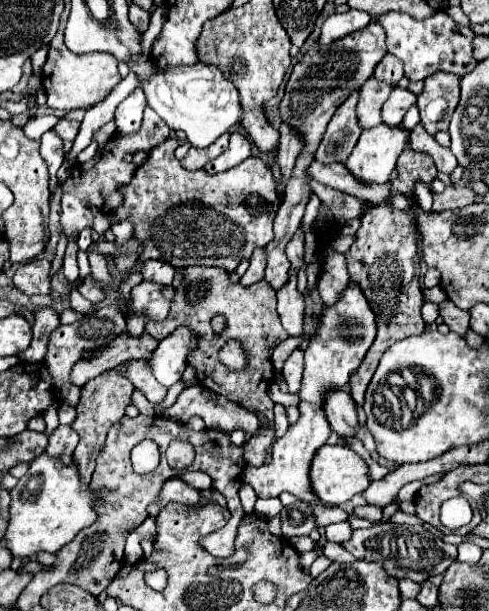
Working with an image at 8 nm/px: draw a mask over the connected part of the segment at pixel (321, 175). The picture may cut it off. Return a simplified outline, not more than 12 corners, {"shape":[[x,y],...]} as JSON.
{"shape":[[313,161],[309,175],[315,181],[369,199],[375,205],[389,195],[389,185],[357,183],[343,163]]}

